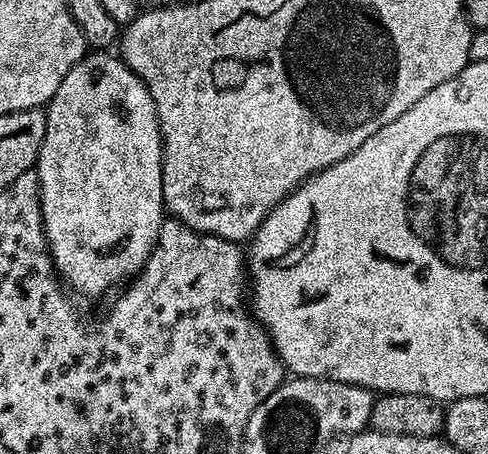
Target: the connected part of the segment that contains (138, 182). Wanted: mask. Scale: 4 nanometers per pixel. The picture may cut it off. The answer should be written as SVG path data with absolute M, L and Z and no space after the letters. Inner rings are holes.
M98 50L83 56L80 63L68 70L68 78L60 82L60 90L50 100L46 113L46 133L40 146L36 171L42 191L42 225L46 231L46 241L50 247L50 256L54 260L54 271L64 281L67 289L79 292L82 296L102 296L105 292L113 293L119 286L134 279L148 262L152 250L158 241L164 219L162 202L162 131L158 128L156 106L152 94L144 82L117 55Z

